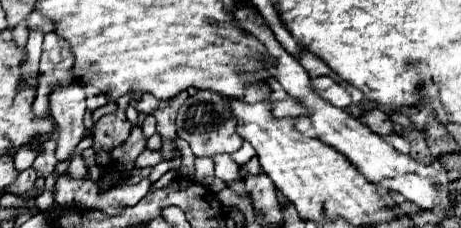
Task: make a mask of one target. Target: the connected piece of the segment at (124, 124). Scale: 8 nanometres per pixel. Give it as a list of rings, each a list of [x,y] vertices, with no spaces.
[[[118,109],[112,115],[104,115],[96,125],[94,125],[94,151],[104,149],[112,151],[116,143],[124,143],[130,135],[130,121],[126,119],[126,113]]]

